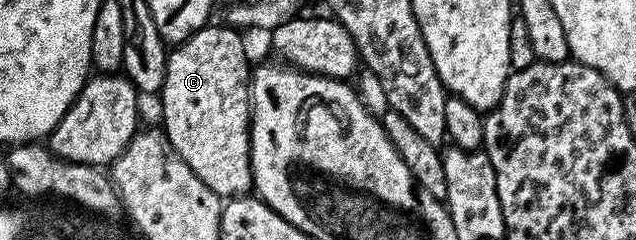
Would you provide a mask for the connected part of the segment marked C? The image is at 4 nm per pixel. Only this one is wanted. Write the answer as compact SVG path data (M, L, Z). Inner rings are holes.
M209 24L203 26L198 32L194 32L194 36L190 36L185 42L179 43L169 53L168 63L166 64L166 80L164 87L160 89L158 99L161 102L162 129L168 136L169 144L176 149L178 156L182 156L182 160L186 160L186 164L190 164L190 168L194 172L194 176L198 176L198 180L202 180L202 184L206 184L206 188L210 188L215 194L219 194L221 199L231 200L237 196L244 196L253 189L252 184L252 136L250 127L252 124L252 91L250 89L250 65L248 66L248 54L244 51L245 35L239 29L233 28L227 24L215 26Z

